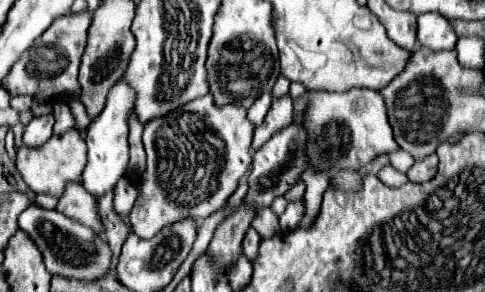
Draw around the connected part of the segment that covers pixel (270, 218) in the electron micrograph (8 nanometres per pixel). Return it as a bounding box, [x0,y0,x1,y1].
[251,209,279,237]

